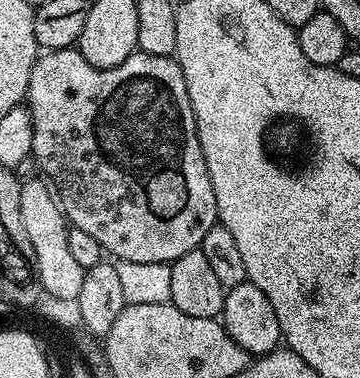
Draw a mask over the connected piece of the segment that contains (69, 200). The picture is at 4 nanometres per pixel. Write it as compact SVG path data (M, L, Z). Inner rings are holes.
M78 48L53 49L36 56L31 74L27 76L25 101L26 105L28 104L26 112L31 118L33 127L33 147L31 148L33 161L39 164L40 171L44 173L40 174L53 182L68 222L74 228L85 231L85 235L93 235L93 239L97 239L102 246L104 254L111 256L112 253L112 258L129 263L165 264L176 261L181 255L202 246L205 235L217 223L215 196L205 163L205 155L201 151L201 143L197 135L197 123L193 115L185 75L174 56L136 51L129 59L125 59L125 63L117 67L98 69L93 67L93 63L89 63L89 59L85 59L85 55L79 53Z

